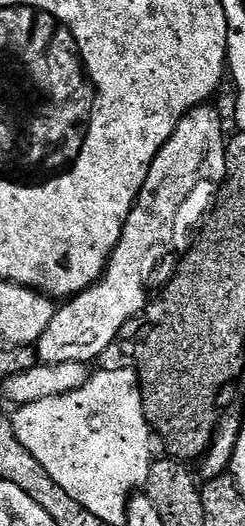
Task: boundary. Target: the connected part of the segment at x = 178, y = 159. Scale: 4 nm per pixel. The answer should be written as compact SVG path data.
M203 105L194 107L176 125L172 137L156 153L152 165L148 169L148 177L136 197L134 207L128 213L124 221L124 229L120 233L120 241L116 249L106 262L106 272L102 278L87 291L81 291L79 295L73 296L69 301L63 302L55 310L52 317L52 325L44 329L44 333L36 344L36 354L44 363L77 363L93 364L104 352L104 349L120 339L122 330L126 327L129 319L141 316L145 312L152 299L150 287L161 289L166 282L174 276L174 271L180 262L179 252L174 252L174 246L178 243L178 214L182 206L190 199L190 194L197 189L201 183L221 184L226 178L226 144L228 142L227 132L222 132L222 119L214 105Z

